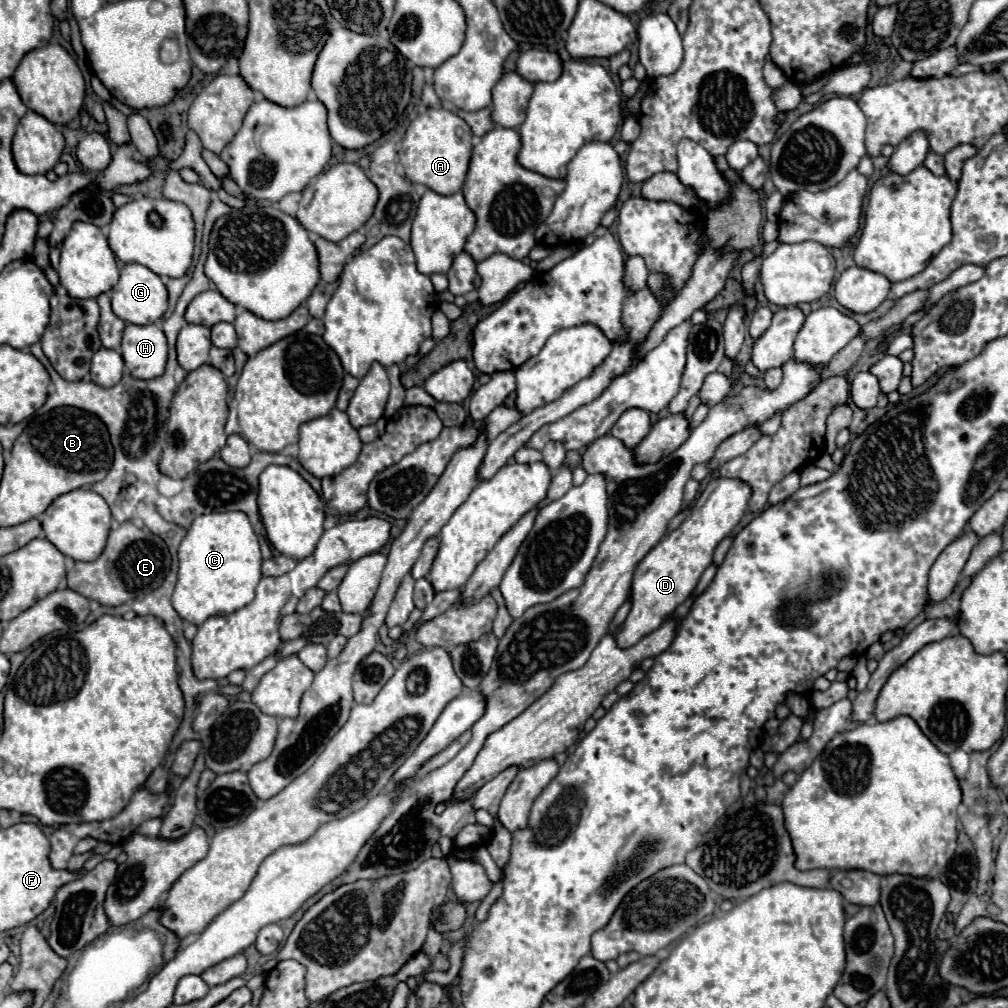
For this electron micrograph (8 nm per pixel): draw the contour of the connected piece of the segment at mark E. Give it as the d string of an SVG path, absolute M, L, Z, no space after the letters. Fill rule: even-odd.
M126 521L110 531L108 543L96 561L76 561L76 565L68 571L68 587L88 599L98 601L100 605L116 607L158 589L168 571L170 551L166 543L146 527L140 529L134 523Z

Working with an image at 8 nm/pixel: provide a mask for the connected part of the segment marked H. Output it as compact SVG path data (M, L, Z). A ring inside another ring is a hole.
M128 323L122 339L122 357L136 379L154 379L164 373L168 359L168 343L164 331L150 325Z

